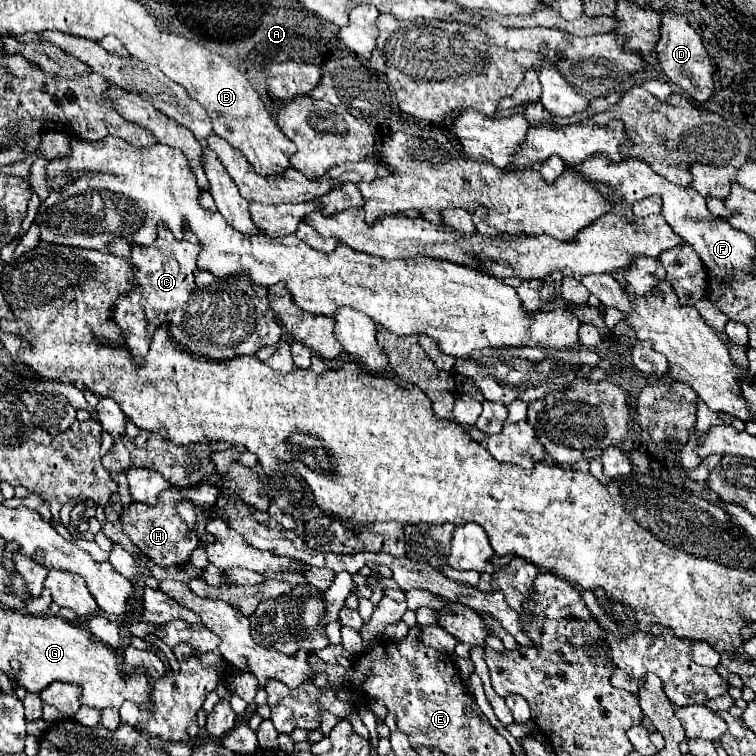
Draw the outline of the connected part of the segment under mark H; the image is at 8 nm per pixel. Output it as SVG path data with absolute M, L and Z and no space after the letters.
M201 485L199 489L167 489L159 495L159 501L155 507L149 507L145 503L131 503L125 511L123 511L123 527L125 527L125 535L157 565L161 567L169 567L169 565L187 565L191 553L199 547L199 539L197 535L181 521L181 517L175 511L175 503L179 499L187 499L193 505L203 507L205 511L211 509L211 505L217 501L219 489L211 487L211 485Z

